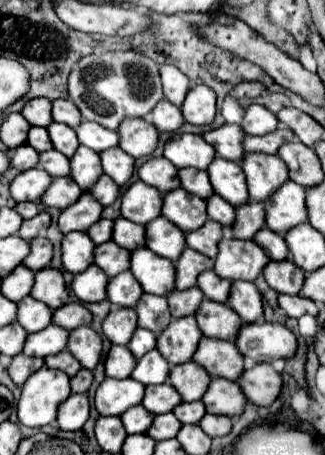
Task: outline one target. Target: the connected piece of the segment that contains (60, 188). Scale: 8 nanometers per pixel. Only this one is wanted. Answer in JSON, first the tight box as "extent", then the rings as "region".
{"extent":[41,177,81,209],"region":[[[57,177],[53,179],[53,183],[49,185],[49,189],[45,191],[45,197],[41,199],[47,207],[57,207],[57,209],[65,209],[67,205],[73,205],[79,197],[81,197],[81,189],[79,185],[71,179],[71,177]]]}

